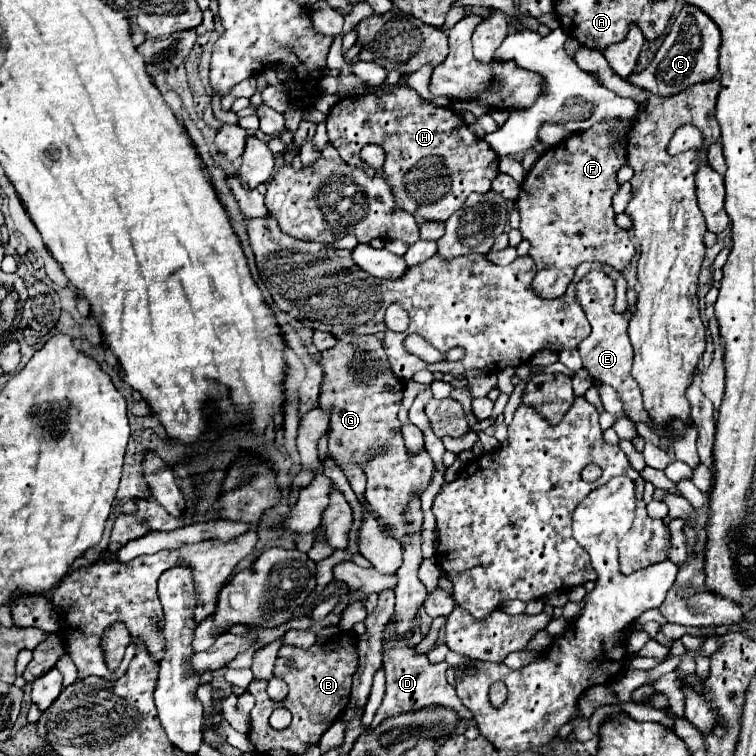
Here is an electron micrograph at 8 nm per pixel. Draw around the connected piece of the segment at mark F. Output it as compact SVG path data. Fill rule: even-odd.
M639 108L639 112L635 114L635 118L631 118L631 120L601 120L599 124L595 124L595 126L583 130L583 132L571 134L565 142L561 142L561 144L549 148L547 152L543 152L543 156L541 156L541 158L535 162L535 166L527 172L525 182L523 182L523 186L521 186L521 192L519 192L519 198L517 198L517 206L519 206L519 214L521 214L521 226L519 226L519 230L521 230L521 234L523 234L523 238L531 242L529 254L531 254L531 258L533 258L535 264L537 264L537 276L535 276L535 280L533 280L533 288L537 290L537 294L539 294L541 298L557 298L557 296L565 294L569 282L573 280L575 268L577 268L581 262L603 262L603 264L607 264L607 266L611 266L611 268L615 268L615 270L623 270L623 268L631 262L631 258L635 256L635 246L633 246L629 234L615 224L615 212L613 212L611 200L613 200L613 196L617 194L617 190L621 188L621 184L617 182L617 170L619 170L621 166L625 166L625 162L627 162L627 136L629 136L631 126L635 124L637 116L643 114L643 112L645 112L645 110Z

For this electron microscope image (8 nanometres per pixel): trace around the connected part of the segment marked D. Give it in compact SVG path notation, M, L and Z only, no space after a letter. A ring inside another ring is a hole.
M407 640L397 642L397 646L393 648L385 648L383 650L383 670L385 670L385 678L387 678L387 690L385 690L385 698L383 704L379 706L371 728L375 728L381 720L389 718L389 716L397 716L403 714L411 708L423 708L427 704L441 704L447 708L453 708L460 717L465 719L473 719L471 712L463 706L461 700L455 694L455 688L449 684L447 680L447 664L431 664L427 660L425 654L415 654L413 648L407 648Z

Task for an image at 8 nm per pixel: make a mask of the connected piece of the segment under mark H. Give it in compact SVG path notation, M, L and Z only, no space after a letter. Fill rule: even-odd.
M407 86L395 88L393 92L383 96L361 94L361 96L341 98L327 114L327 134L329 134L329 142L337 148L339 156L353 168L363 166L367 176L373 176L375 170L361 162L359 150L369 142L377 142L379 146L383 146L387 156L383 178L387 180L387 184L391 184L391 192L399 208L415 216L417 222L423 220L445 222L453 212L457 212L463 206L463 202L471 192L489 192L491 182L497 176L499 158L489 148L489 144L483 142L479 136L475 136L459 114L447 108L435 108L425 98L421 98L413 88Z

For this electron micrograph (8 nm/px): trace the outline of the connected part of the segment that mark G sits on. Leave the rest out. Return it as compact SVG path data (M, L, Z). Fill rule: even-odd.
M383 334L355 336L353 342L337 340L335 348L321 352L321 366L323 384L319 406L329 410L329 452L341 468L353 460L355 466L365 472L367 502L377 516L385 520L393 538L403 540L407 532L407 504L411 502L411 496L423 494L431 484L435 464L427 450L409 452L403 444L401 422L397 418L403 400L403 380L389 370ZM369 452L373 452L373 456L369 456Z

